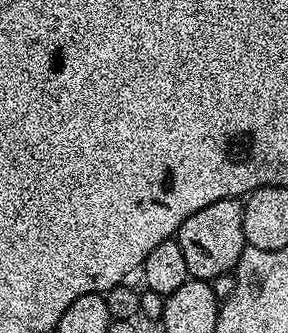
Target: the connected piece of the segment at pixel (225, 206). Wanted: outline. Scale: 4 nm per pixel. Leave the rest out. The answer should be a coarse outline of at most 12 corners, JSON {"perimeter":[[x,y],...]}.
{"perimeter":[[243,201],[201,207],[177,240],[194,280],[232,272],[248,246]]}

